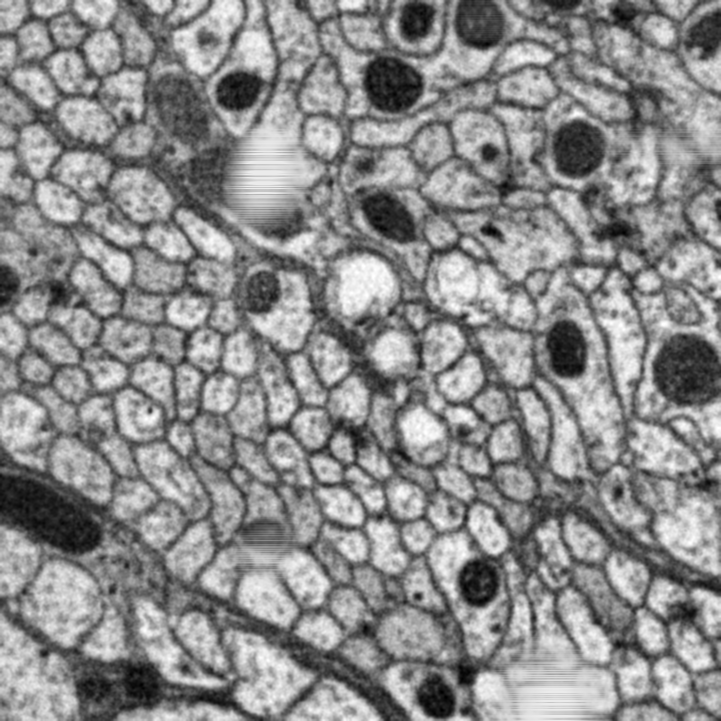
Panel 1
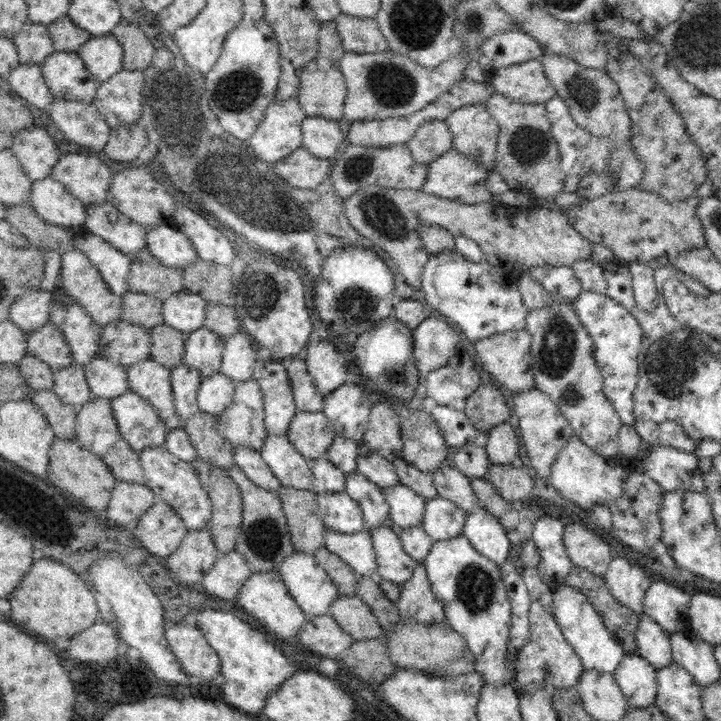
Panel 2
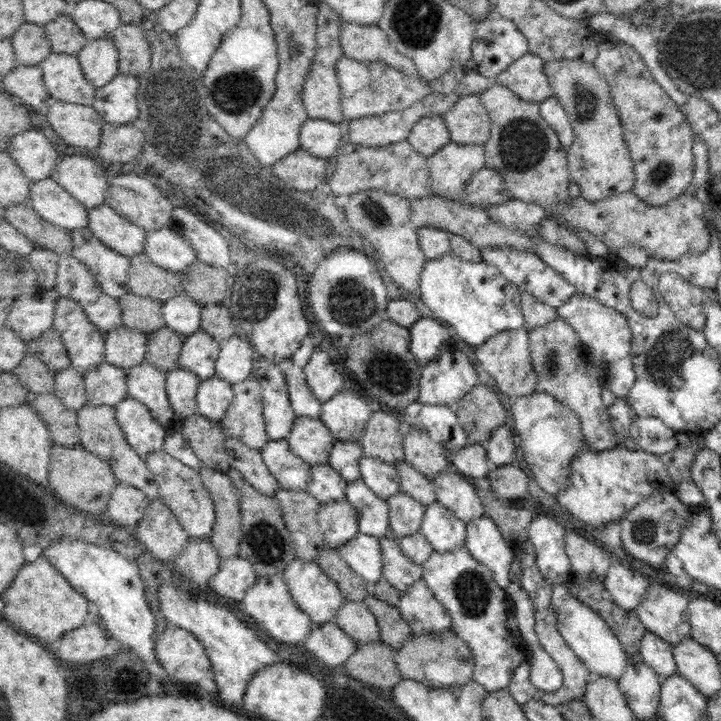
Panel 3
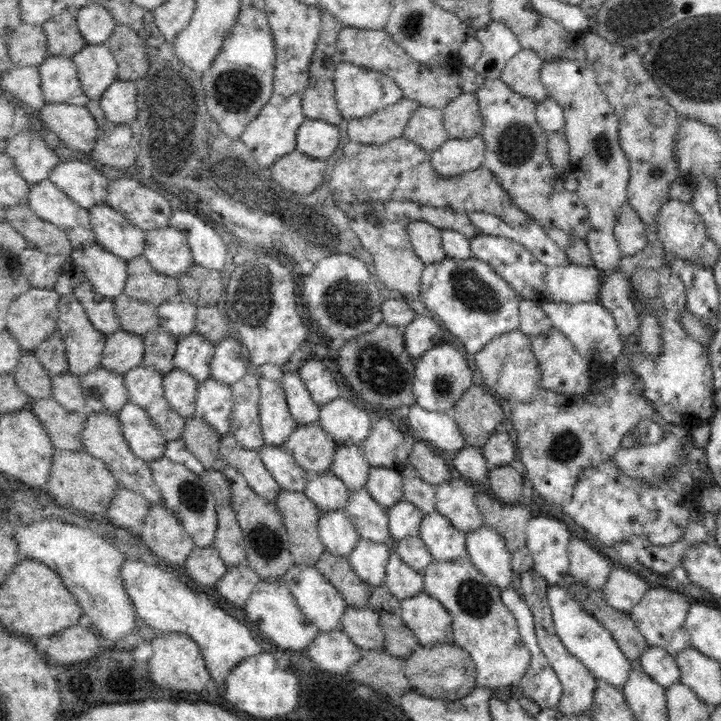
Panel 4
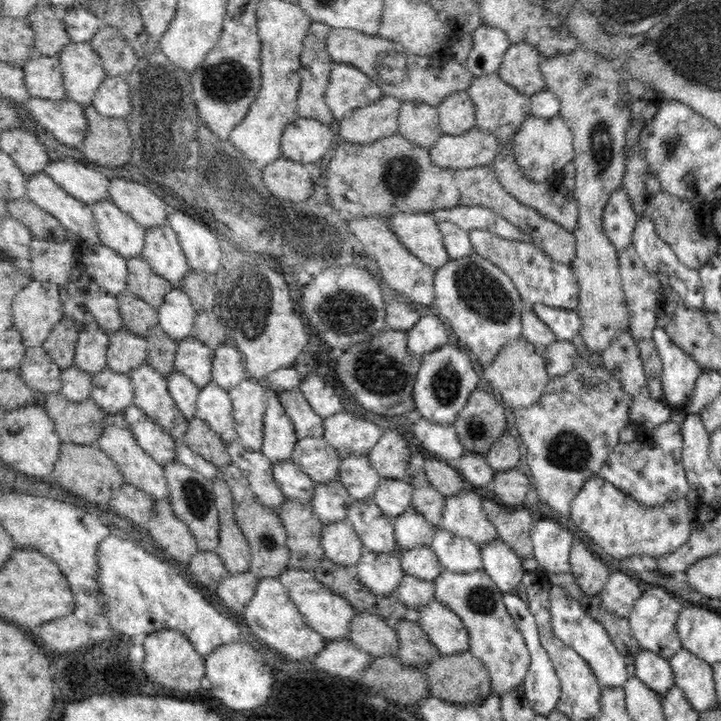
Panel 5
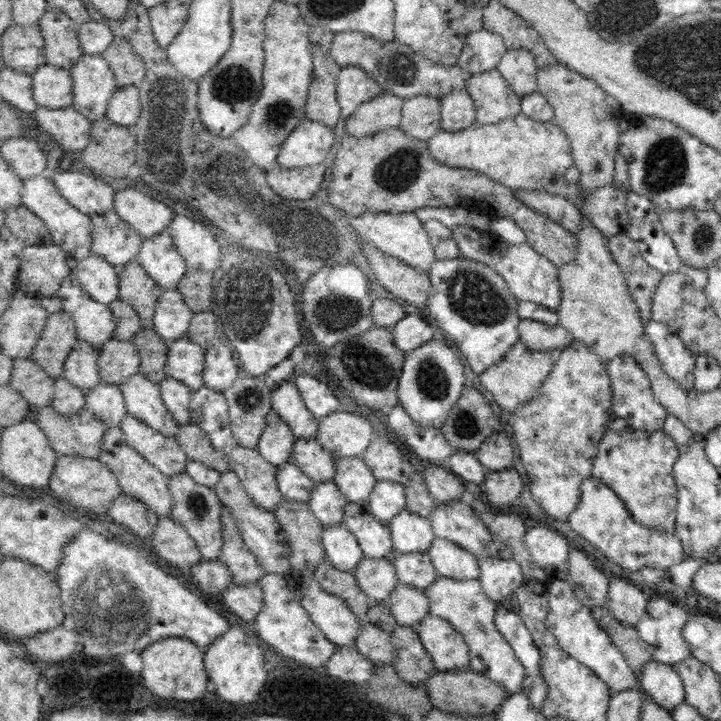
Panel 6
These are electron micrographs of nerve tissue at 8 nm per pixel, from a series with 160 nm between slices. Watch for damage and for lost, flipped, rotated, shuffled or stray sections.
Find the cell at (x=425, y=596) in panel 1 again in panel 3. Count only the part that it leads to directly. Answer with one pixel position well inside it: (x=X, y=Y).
(x=417, y=605)

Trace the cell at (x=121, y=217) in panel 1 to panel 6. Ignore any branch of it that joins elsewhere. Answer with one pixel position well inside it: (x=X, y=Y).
(x=112, y=237)

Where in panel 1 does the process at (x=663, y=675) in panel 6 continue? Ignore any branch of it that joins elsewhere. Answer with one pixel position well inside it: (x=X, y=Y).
(x=652, y=635)

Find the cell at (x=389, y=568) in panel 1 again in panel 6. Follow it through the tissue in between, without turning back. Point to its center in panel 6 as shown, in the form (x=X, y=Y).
(x=410, y=607)

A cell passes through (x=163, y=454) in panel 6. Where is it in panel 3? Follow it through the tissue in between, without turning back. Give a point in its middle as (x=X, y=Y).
(x=145, y=434)

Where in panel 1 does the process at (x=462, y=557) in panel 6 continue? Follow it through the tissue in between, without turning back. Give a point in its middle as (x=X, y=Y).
(x=447, y=513)

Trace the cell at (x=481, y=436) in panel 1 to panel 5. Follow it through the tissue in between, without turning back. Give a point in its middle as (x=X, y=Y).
(x=442, y=440)

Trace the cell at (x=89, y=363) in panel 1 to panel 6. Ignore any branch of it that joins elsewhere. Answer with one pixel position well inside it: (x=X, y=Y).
(x=107, y=401)

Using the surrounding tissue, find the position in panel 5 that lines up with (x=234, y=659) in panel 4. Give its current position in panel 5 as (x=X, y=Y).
(x=227, y=657)

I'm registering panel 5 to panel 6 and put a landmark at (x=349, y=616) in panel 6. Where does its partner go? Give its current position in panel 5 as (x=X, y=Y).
(x=351, y=617)

